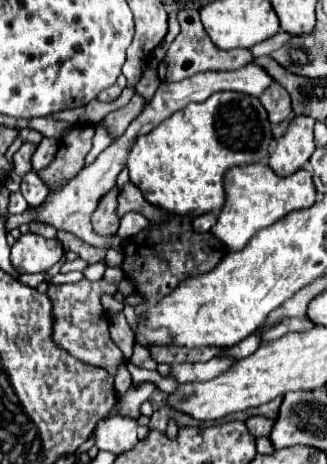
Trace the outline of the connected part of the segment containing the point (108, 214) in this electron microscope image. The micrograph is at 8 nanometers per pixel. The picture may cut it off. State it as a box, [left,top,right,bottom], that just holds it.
[92,189,120,235]

